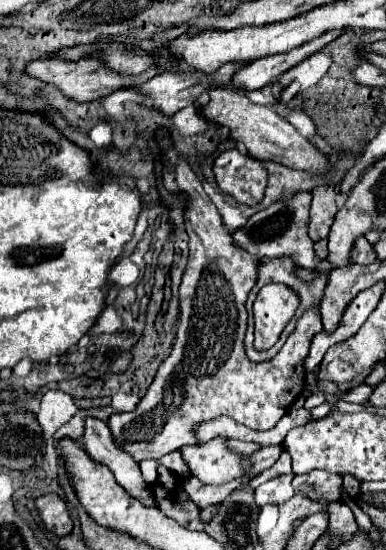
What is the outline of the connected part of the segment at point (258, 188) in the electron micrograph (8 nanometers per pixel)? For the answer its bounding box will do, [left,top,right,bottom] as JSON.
[212,149,268,205]

